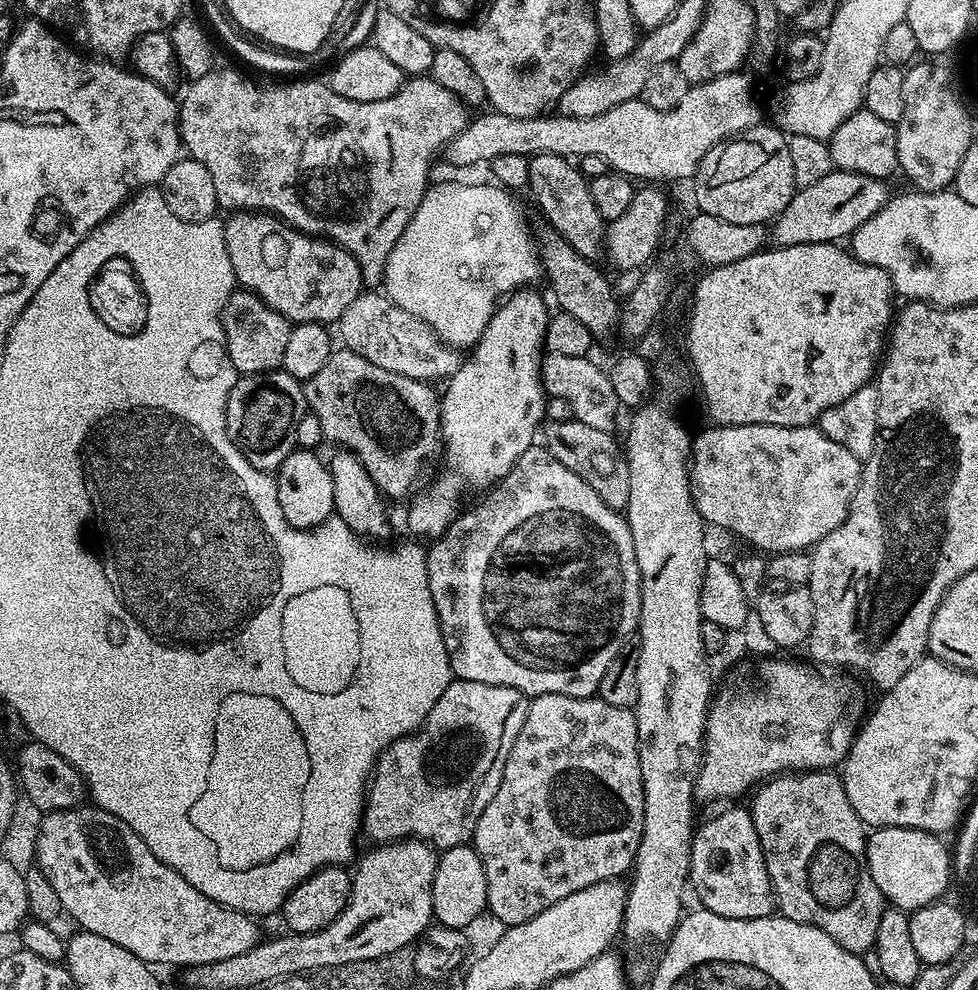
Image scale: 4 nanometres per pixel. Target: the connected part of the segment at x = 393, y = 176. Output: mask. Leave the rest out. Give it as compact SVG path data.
M224 68L221 70L214 70L210 74L206 74L202 78L191 81L187 86L188 89L184 92L184 97L179 97L178 111L180 113L180 139L183 147L186 149L187 155L202 163L208 170L210 175L214 178L214 187L217 191L217 202L221 209L227 210L243 210L246 212L267 212L273 216L277 216L279 220L283 220L289 228L297 228L300 232L306 232L309 236L318 236L326 240L331 240L333 244L339 248L345 248L346 251L353 256L358 262L358 266L364 275L364 283L368 286L376 286L383 281L384 267L386 266L386 258L390 258L390 250L394 250L394 242L398 242L398 238L402 238L402 230L406 230L406 226L410 222L410 218L414 218L414 210L418 210L418 202L422 202L424 191L430 187L430 179L428 175L432 172L432 159L435 156L439 157L444 149L448 147L449 142L455 138L460 131L467 128L470 119L469 109L464 103L458 99L454 94L450 94L450 90L446 90L446 86L438 86L438 82L434 82L430 78L412 78L405 83L404 87L399 88L390 98L382 98L378 102L358 102L350 98L342 98L338 94L334 94L334 90L329 88L327 83L316 80L300 80L304 78L296 78L293 84L276 84L273 88L259 88L252 80L247 80L240 72L231 72L230 69Z

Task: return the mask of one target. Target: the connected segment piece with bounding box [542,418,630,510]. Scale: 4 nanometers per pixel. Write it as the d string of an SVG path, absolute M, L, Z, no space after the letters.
M575 418L566 422L548 422L542 428L543 447L554 454L566 470L574 470L578 478L586 481L606 506L624 510L630 502L630 470L625 449L614 437L612 432L594 430L594 426L586 426L586 422Z

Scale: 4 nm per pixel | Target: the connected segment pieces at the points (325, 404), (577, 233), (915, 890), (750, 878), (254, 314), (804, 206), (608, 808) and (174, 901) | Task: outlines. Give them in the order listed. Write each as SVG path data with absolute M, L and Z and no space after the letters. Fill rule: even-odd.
M336 350L303 386L307 411L322 422L325 441L353 452L385 497L407 497L417 487L424 463L441 451L440 396L431 383L382 370L358 354Z
M533 156L530 159L530 182L527 191L532 192L542 215L548 219L547 227L556 232L574 250L586 259L599 261L606 248L606 221L598 214L594 194L590 194L590 180L571 159L563 156Z
M877 828L867 833L864 853L868 859L870 878L874 878L874 886L878 886L891 907L911 914L922 906L937 903L943 897L940 895L947 890L948 879L953 879L954 871L949 849L944 849L940 840L943 839L937 833L923 832L917 828Z
M724 806L717 816L712 816L709 820L699 821L698 827L692 833L692 857L690 858L690 866L688 874L690 877L690 888L696 891L699 907L710 910L714 914L722 914L722 918L738 918L739 920L753 920L754 918L762 918L763 916L771 916L774 912L774 897L772 894L772 883L770 882L770 874L766 874L766 862L762 854L762 846L758 842L758 830L754 830L754 822L752 821L751 811L747 807L732 808L736 806Z
M233 290L220 315L220 324L224 327L228 357L237 373L249 376L259 372L275 372L280 368L293 323L275 312L262 297L247 290Z
M834 170L826 178L806 186L792 195L786 210L776 217L770 228L770 240L777 248L803 244L834 244L851 237L868 219L884 209L890 199L889 185L866 174Z
M542 694L531 697L526 722L522 722L522 730L518 730L514 746L510 746L510 754L502 770L502 782L498 782L498 790L494 790L494 798L490 798L486 810L482 810L482 818L478 818L470 841L482 862L482 870L486 870L487 911L490 916L492 912L493 918L501 920L501 925L504 926L530 922L534 914L542 914L542 910L554 906L554 902L562 902L562 898L569 894L586 890L586 886L594 886L598 882L623 877L636 862L636 851L642 838L643 817L642 766L638 758L638 722L635 711L622 706L610 706L610 702L590 696L570 698L566 694Z
M95 806L84 807L49 812L43 817L34 863L54 886L63 911L72 915L83 931L118 942L122 950L130 950L149 966L184 964L196 968L199 964L226 962L226 958L238 958L238 954L246 954L246 950L260 943L262 933L253 917L206 898L202 890L194 890L182 874L161 862L122 818Z

